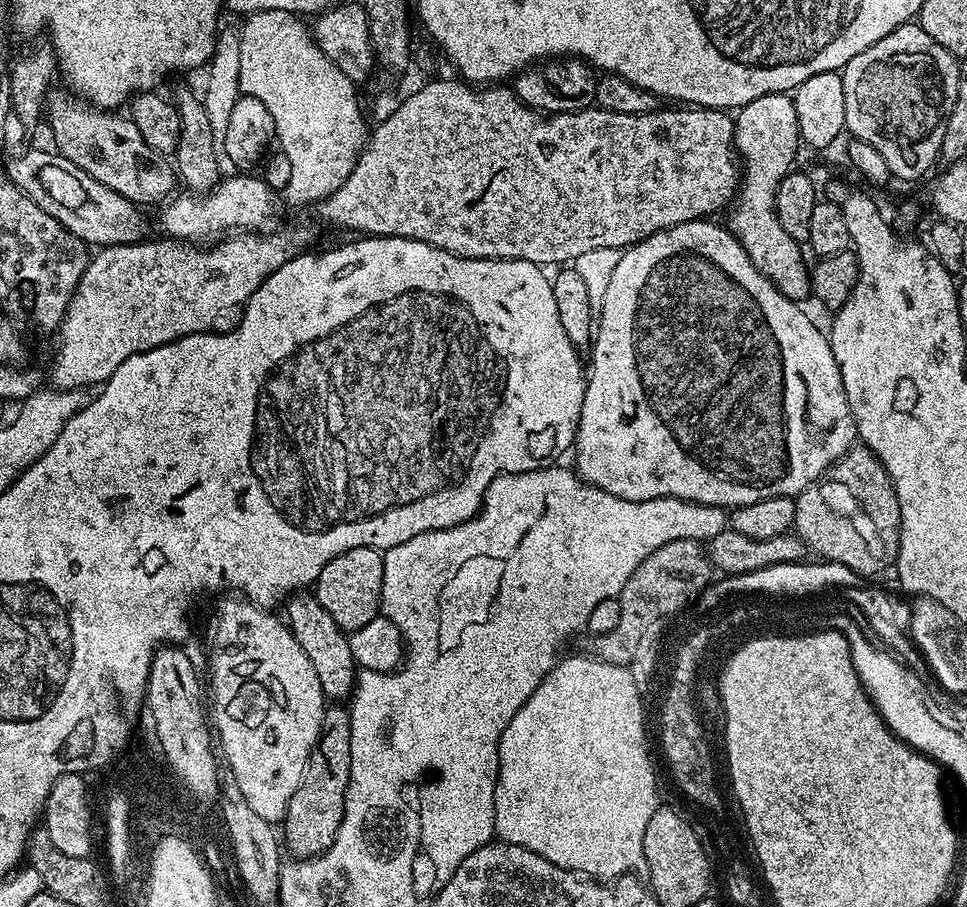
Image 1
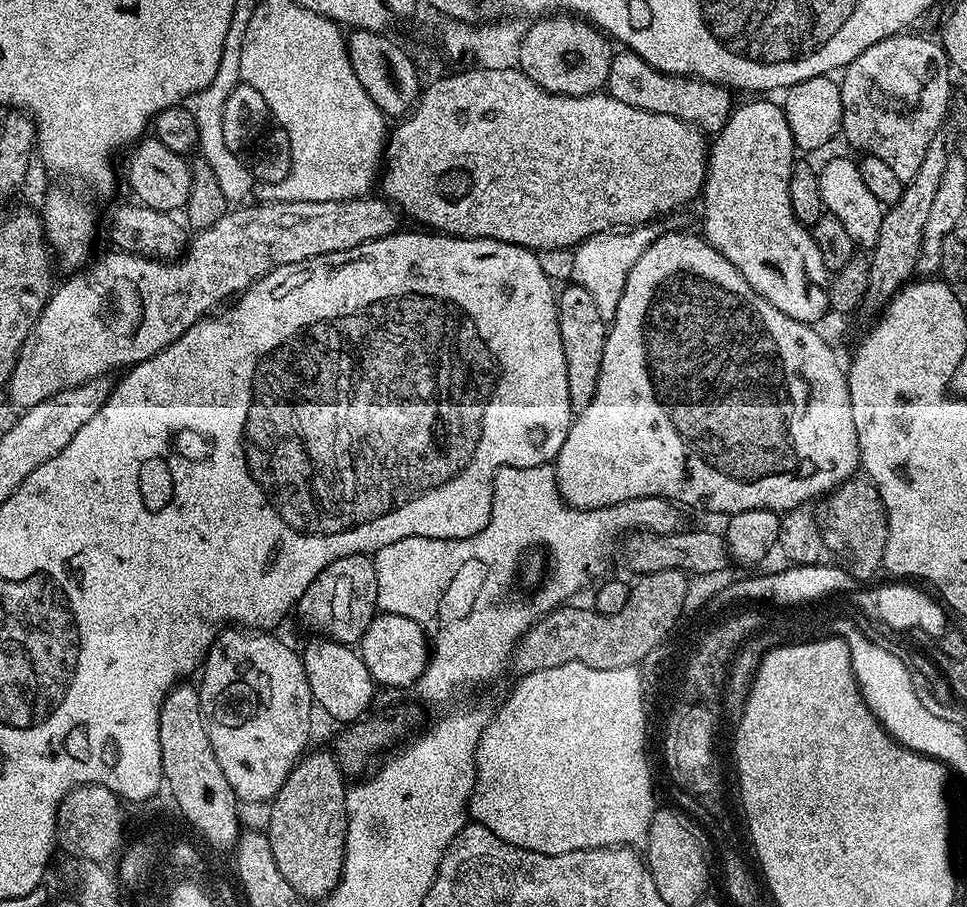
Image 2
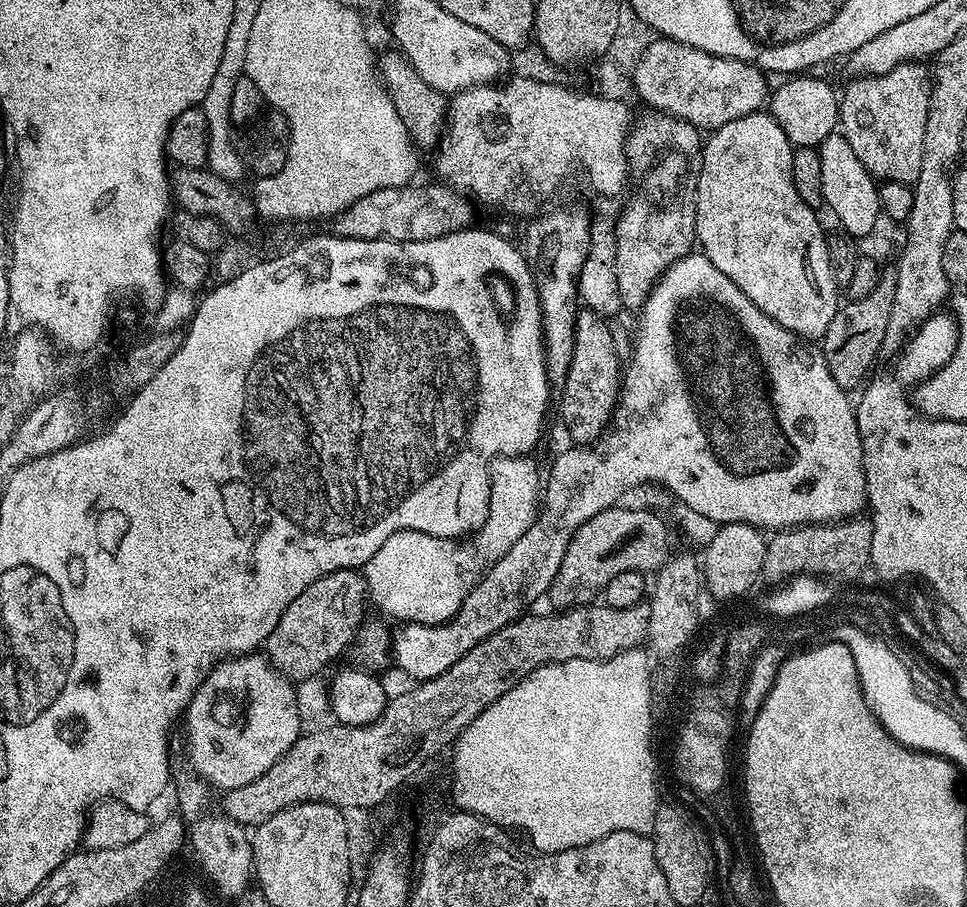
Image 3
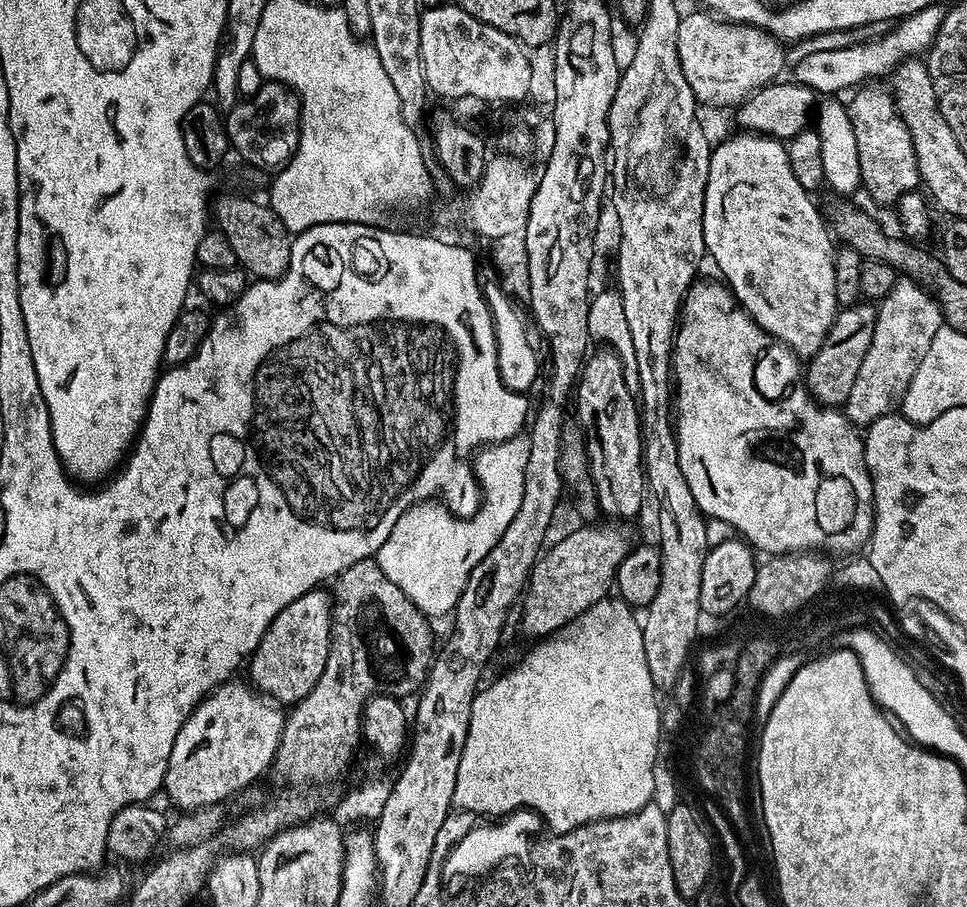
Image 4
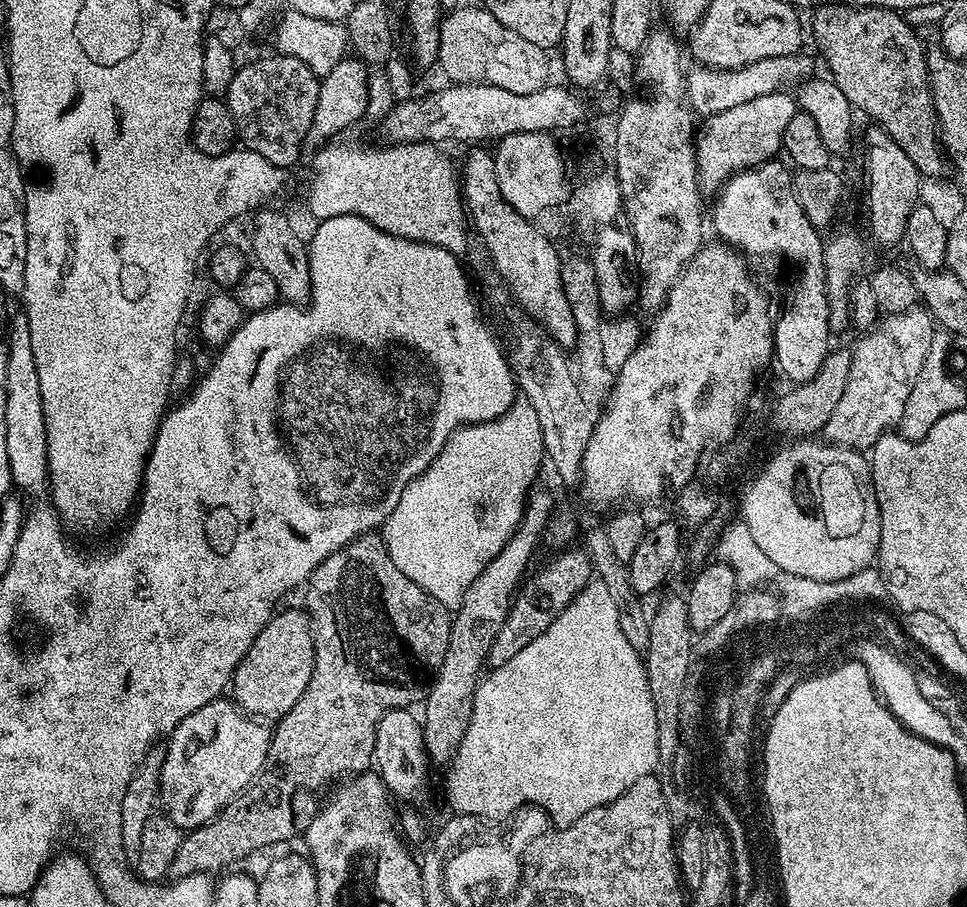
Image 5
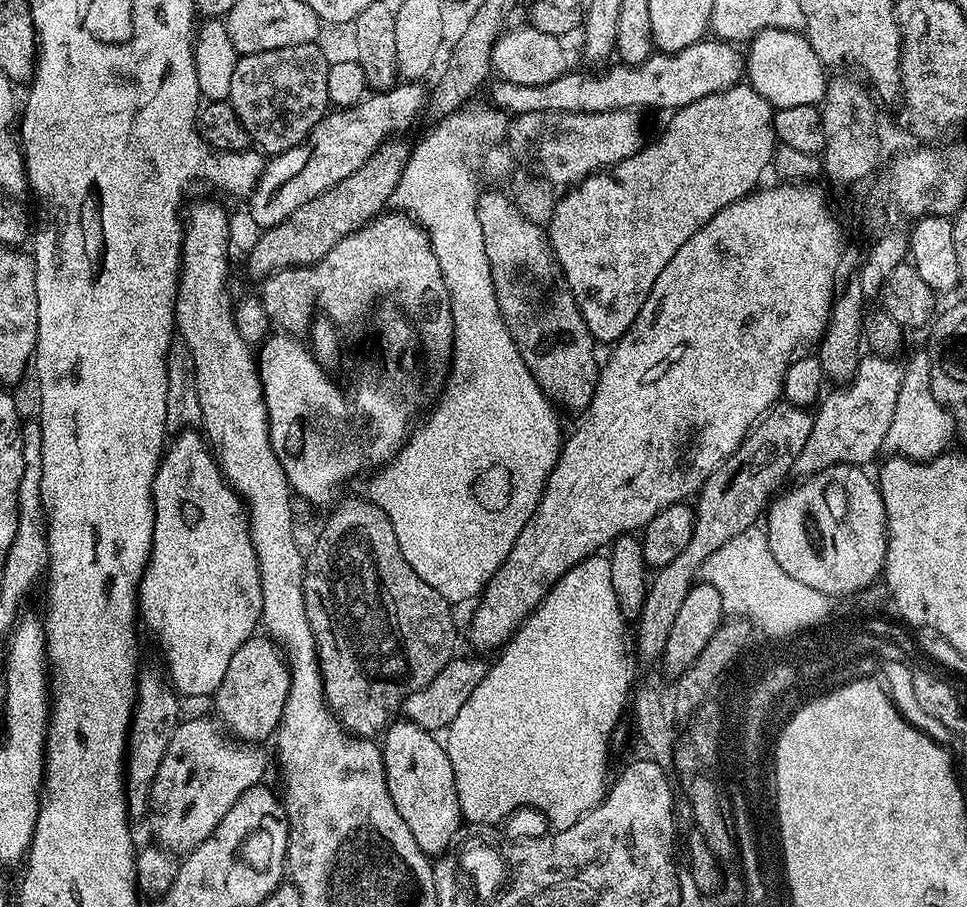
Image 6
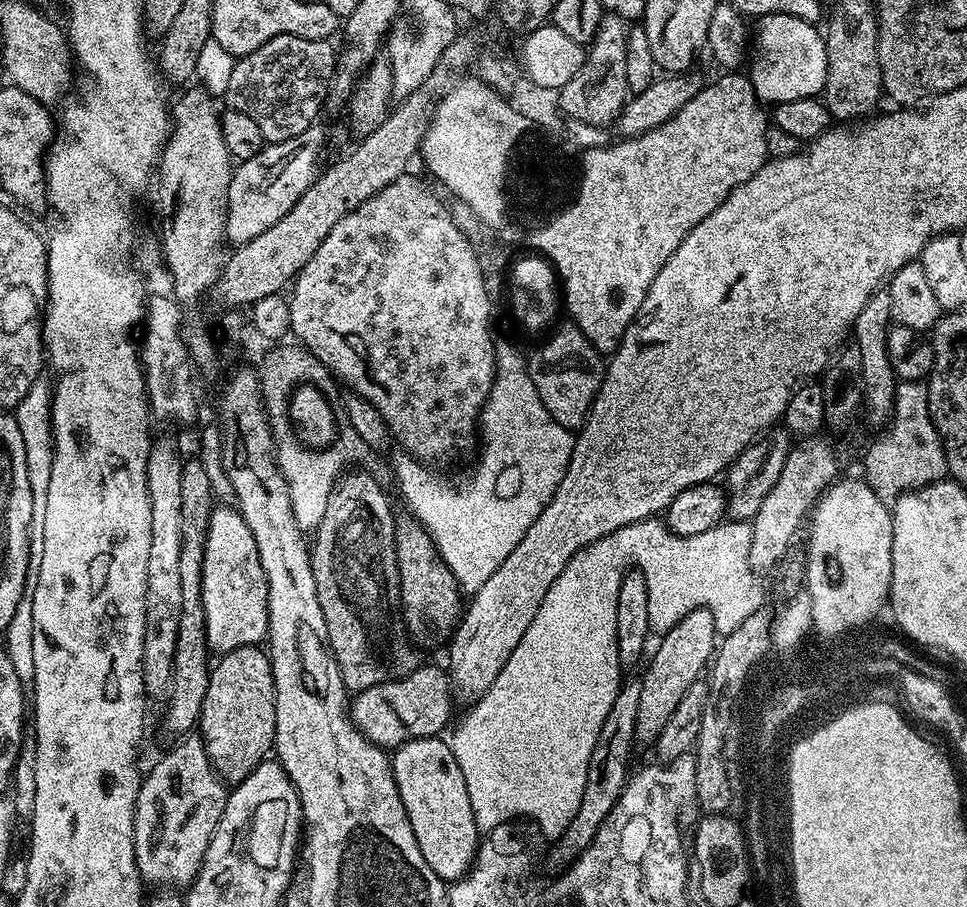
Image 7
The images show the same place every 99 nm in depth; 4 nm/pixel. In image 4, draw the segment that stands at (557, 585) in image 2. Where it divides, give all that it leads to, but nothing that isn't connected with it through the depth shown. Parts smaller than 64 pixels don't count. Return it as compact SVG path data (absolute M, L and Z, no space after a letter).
M523 435L515 436L509 440L504 440L501 444L487 445L475 453L474 471L476 480L480 484L481 502L480 509L467 518L457 518L448 511L447 507L440 502L425 502L415 504L412 508L394 522L394 530L390 530L390 538L380 547L374 559L376 565L402 590L414 604L419 612L424 613L429 618L444 616L453 611L478 562L494 550L494 546L506 534L506 526L510 526L510 518L518 514L518 506L522 506L522 486L526 486L526 458L530 458L527 439Z

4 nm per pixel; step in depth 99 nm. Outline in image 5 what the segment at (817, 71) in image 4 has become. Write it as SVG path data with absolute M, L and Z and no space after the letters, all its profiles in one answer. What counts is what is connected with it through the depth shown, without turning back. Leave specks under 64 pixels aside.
M805 54L775 56L758 62L750 62L740 68L722 69L696 66L686 76L686 99L697 117L707 118L722 110L730 110L740 103L750 102L762 94L781 91L786 84L797 85L813 77L816 64Z

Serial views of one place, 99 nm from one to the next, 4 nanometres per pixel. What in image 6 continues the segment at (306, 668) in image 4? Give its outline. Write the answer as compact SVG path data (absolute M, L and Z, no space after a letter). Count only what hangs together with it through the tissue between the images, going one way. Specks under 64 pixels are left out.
M254 634L234 650L234 658L230 658L230 666L226 666L226 674L214 693L215 715L237 741L260 742L256 740L267 736L269 739L280 727L289 690L288 662L280 645L267 635Z

